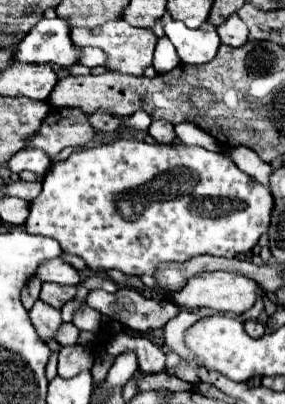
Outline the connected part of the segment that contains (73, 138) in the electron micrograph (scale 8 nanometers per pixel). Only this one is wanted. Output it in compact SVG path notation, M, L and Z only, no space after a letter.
M60 108L44 118L38 132L26 138L24 148L38 148L54 160L68 146L84 146L94 138L94 128L88 122L90 114L78 108Z

